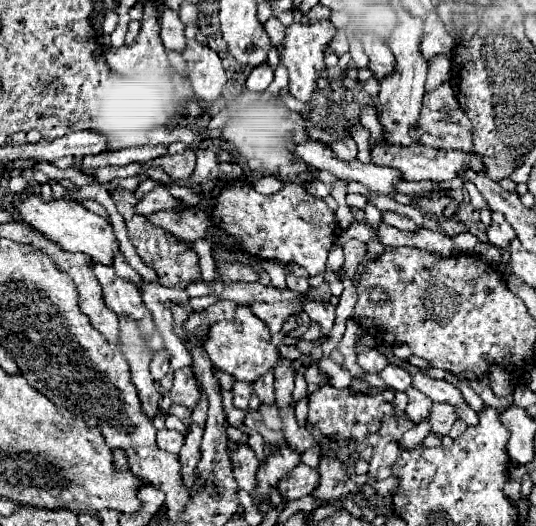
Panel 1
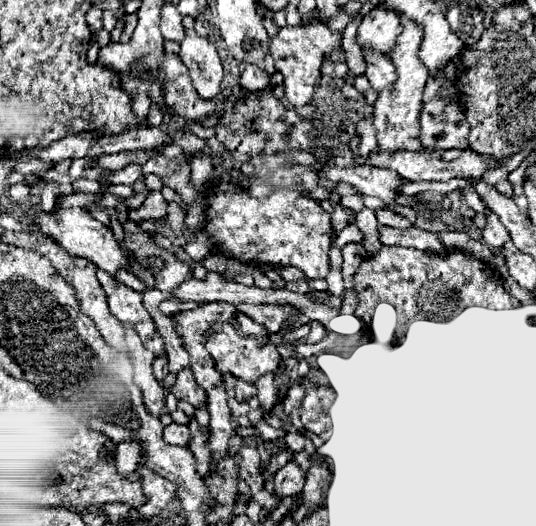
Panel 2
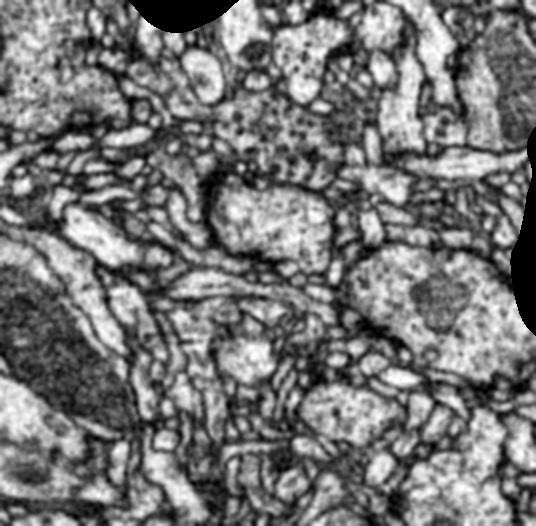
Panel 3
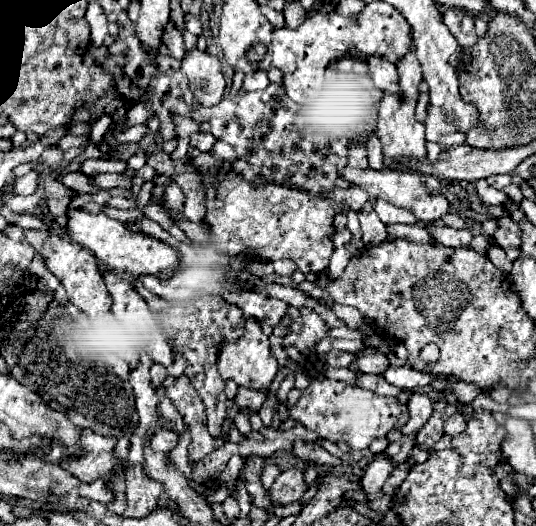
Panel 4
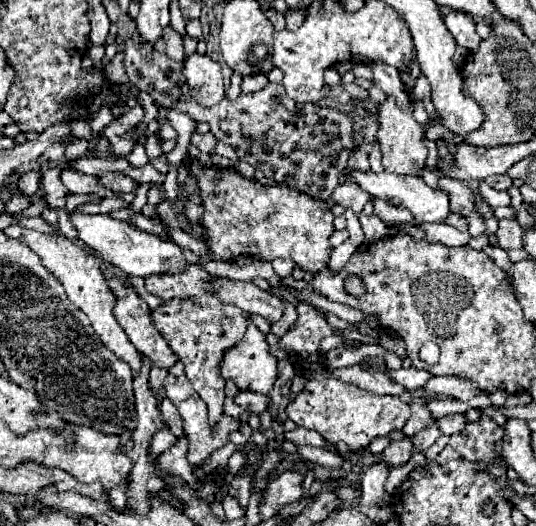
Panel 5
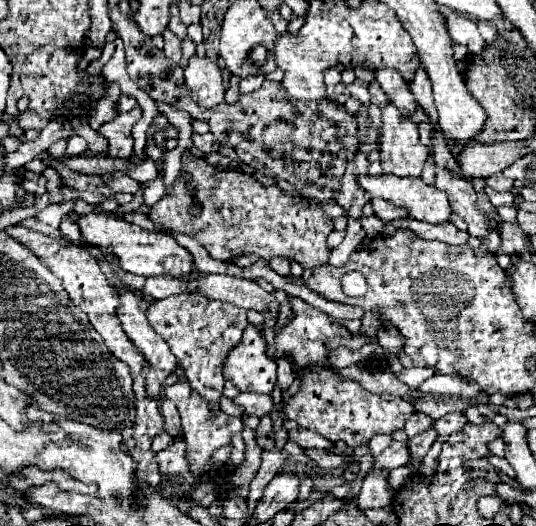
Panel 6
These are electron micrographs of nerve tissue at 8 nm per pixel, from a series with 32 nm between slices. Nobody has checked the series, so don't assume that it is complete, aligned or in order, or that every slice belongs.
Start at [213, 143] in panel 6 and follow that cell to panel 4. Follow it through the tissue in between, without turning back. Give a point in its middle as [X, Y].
[204, 142]

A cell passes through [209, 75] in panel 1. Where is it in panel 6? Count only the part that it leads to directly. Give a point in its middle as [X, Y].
[203, 79]

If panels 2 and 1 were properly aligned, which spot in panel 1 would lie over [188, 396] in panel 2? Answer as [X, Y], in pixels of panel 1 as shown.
[184, 400]

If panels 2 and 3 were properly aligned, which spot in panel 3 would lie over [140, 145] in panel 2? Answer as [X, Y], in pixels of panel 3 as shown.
[142, 142]

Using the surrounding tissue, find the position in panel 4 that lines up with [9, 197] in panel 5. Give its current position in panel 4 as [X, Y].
[9, 197]

